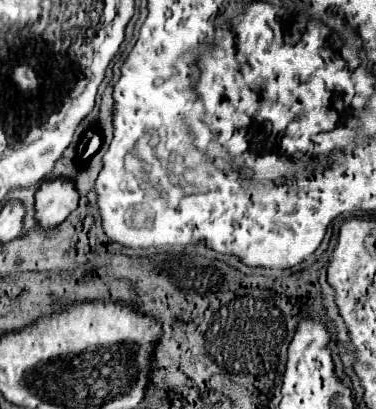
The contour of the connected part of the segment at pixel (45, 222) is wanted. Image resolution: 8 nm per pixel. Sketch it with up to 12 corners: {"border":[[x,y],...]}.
{"border":[[45,180],[35,194],[37,224],[59,226],[79,202],[75,180]]}

